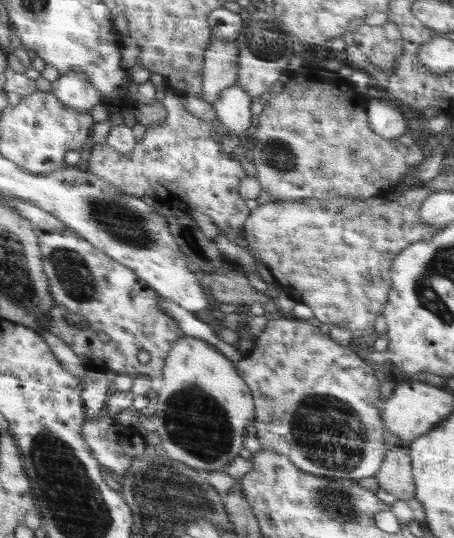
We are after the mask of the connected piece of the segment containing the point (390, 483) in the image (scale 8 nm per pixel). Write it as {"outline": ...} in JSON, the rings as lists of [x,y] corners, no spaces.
{"outline":[[[405,445],[388,450],[375,478],[382,490],[397,499],[406,501],[415,498],[409,447]]]}

